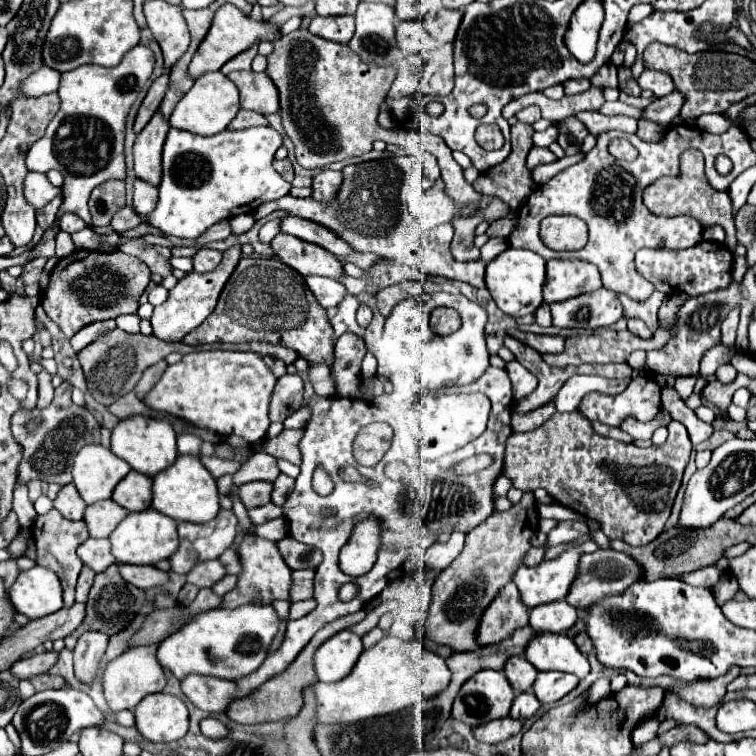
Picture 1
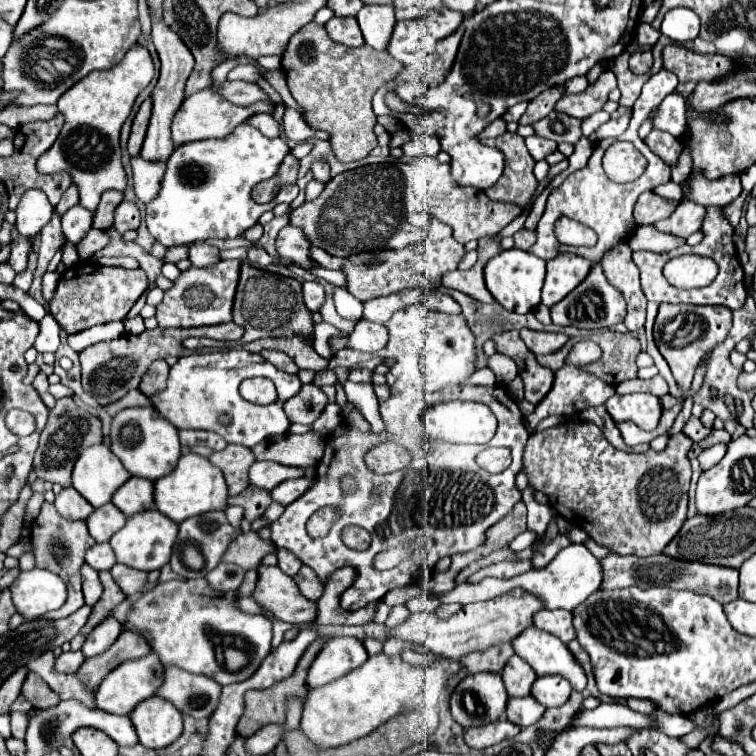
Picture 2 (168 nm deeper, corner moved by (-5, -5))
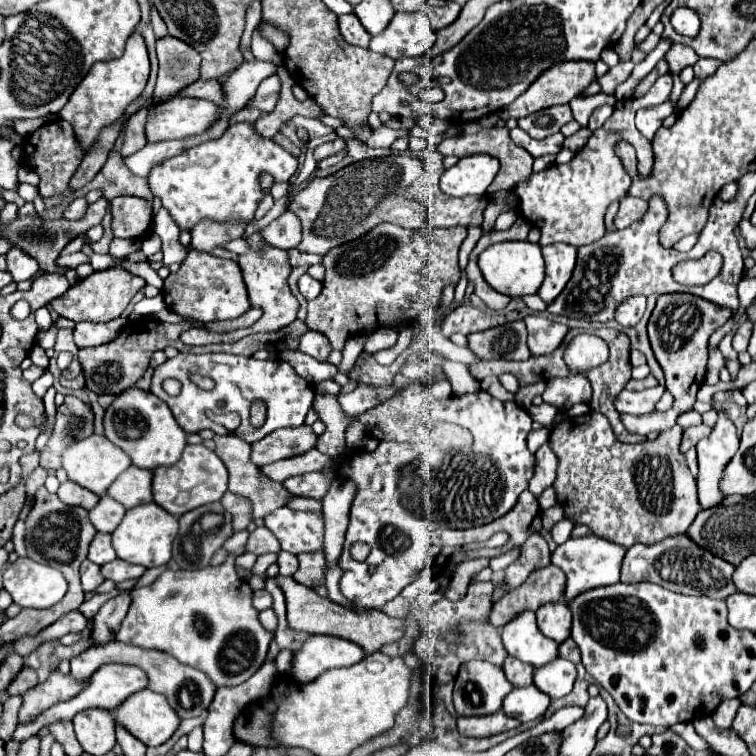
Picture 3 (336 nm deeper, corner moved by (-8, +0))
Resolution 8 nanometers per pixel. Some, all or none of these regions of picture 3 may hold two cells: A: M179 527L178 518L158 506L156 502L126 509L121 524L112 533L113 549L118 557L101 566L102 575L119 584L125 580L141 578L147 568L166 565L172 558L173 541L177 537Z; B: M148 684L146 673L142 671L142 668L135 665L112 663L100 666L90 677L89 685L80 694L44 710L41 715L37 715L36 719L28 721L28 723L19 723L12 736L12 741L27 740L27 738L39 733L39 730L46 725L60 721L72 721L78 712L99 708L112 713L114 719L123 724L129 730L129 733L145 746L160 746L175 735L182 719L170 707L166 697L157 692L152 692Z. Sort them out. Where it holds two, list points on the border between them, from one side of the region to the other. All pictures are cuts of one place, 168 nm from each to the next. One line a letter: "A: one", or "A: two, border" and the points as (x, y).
A: two, border (118, 557), (133, 564), (142, 565), (145, 569)
B: two, border (147, 687), (132, 693), (113, 714)

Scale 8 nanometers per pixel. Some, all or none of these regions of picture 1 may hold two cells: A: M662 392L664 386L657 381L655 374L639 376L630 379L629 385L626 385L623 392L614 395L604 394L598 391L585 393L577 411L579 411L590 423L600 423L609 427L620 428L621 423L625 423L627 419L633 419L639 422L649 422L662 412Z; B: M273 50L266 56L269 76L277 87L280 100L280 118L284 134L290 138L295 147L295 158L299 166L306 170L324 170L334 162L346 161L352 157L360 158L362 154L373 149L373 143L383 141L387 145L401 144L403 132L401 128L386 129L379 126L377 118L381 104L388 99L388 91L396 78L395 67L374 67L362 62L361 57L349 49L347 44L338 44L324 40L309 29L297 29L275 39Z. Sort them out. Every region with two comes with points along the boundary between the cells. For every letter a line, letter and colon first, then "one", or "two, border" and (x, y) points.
A: one
B: one

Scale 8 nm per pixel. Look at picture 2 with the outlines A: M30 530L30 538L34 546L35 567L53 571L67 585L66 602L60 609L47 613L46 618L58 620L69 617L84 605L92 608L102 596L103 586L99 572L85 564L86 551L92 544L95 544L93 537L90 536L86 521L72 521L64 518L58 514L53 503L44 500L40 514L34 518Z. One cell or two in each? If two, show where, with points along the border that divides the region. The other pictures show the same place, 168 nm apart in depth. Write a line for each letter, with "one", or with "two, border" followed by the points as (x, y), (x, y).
A: two, border (84, 563), (79, 568), (79, 572), (85, 604)

